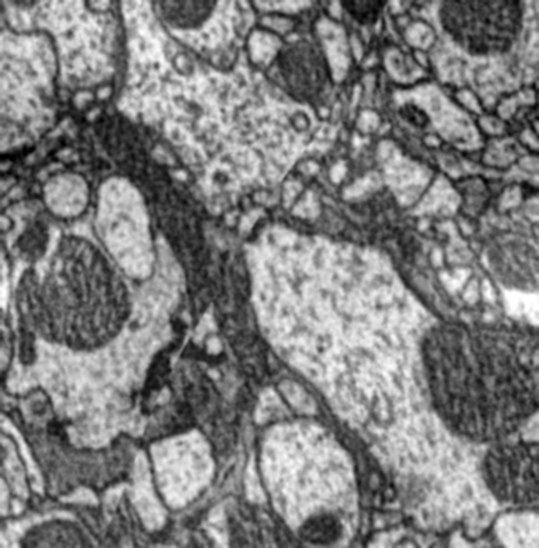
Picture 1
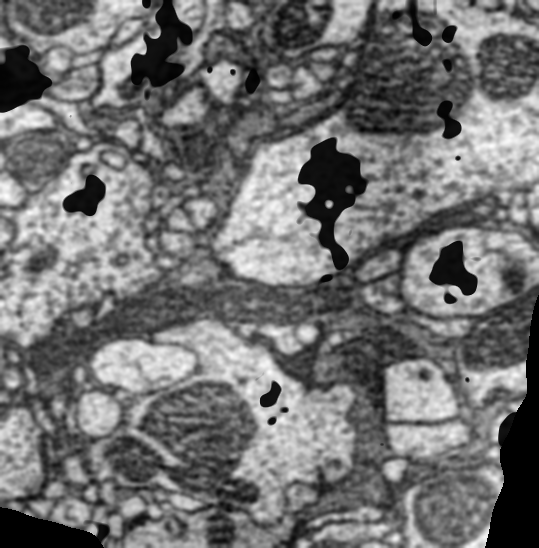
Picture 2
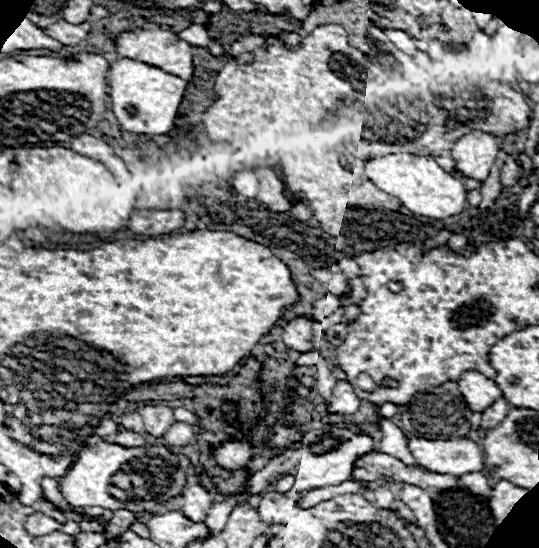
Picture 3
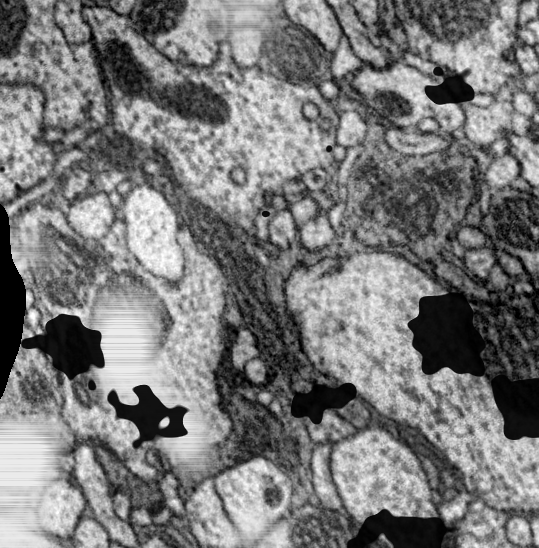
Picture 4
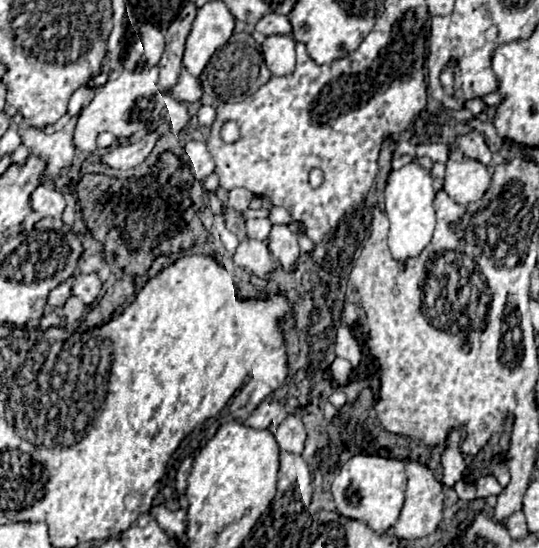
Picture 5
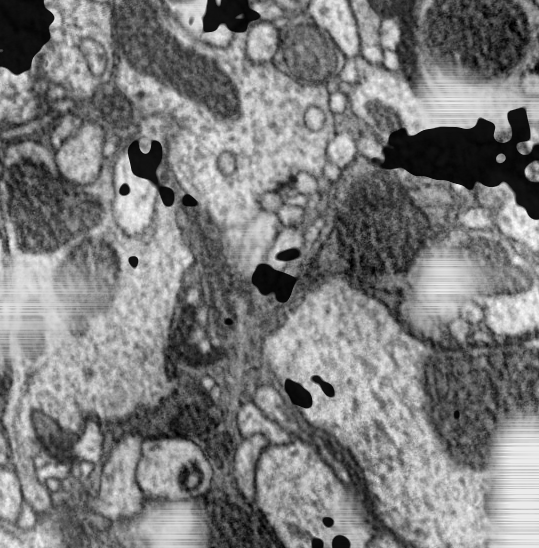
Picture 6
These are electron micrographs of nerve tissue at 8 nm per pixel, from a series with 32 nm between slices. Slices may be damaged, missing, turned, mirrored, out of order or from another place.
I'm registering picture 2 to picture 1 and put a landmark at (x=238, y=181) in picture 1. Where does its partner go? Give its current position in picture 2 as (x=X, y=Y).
(x=128, y=244)

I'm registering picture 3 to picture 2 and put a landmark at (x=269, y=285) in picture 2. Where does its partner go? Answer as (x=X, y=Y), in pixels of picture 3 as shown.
(x=264, y=245)

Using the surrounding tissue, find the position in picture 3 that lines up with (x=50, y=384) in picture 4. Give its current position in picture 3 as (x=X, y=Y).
(x=376, y=9)

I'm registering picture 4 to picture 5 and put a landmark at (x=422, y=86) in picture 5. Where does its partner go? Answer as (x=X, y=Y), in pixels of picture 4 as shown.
(x=113, y=110)

